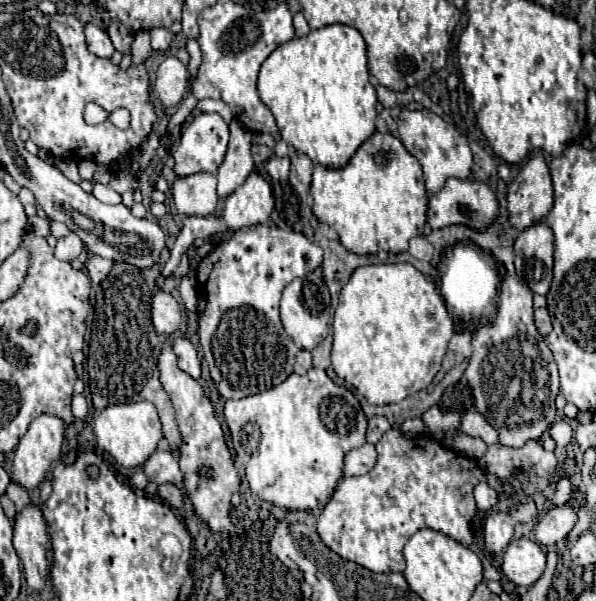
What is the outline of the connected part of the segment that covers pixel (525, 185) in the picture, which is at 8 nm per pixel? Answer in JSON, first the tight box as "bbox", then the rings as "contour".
{"bbox":[508,155,552,231],"contour":[[[532,155],[508,185],[510,225],[518,231],[544,221],[552,209],[552,179],[542,155]]]}

